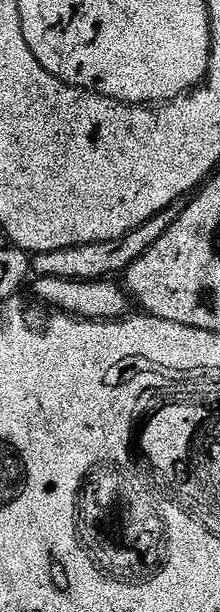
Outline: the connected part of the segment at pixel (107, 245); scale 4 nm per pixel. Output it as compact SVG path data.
M187 198L174 201L170 206L156 214L154 218L139 226L138 229L126 233L126 237L114 241L98 241L90 245L78 245L66 249L54 249L53 251L41 251L31 260L30 267L37 276L58 277L59 279L82 279L85 281L104 281L109 277L119 276L127 271L134 261L161 239L162 234L170 227L182 213L186 213L189 200Z

